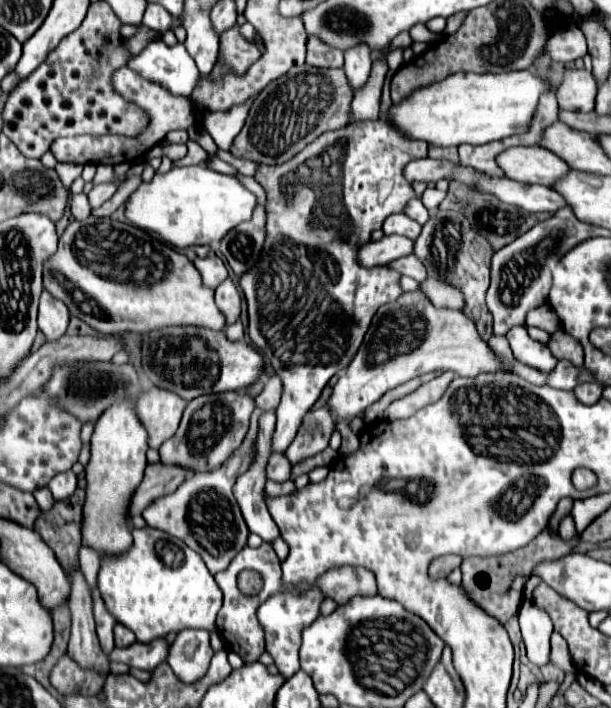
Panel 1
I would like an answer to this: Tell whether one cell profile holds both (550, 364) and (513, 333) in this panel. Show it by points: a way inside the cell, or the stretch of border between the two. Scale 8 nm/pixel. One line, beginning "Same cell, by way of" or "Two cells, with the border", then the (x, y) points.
Same cell, by way of (526, 352)

